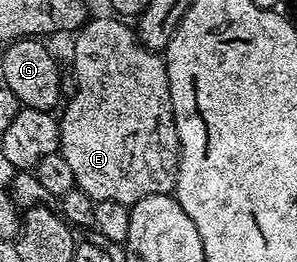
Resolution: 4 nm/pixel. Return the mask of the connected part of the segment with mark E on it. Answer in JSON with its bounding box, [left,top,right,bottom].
[58,17,179,205]

